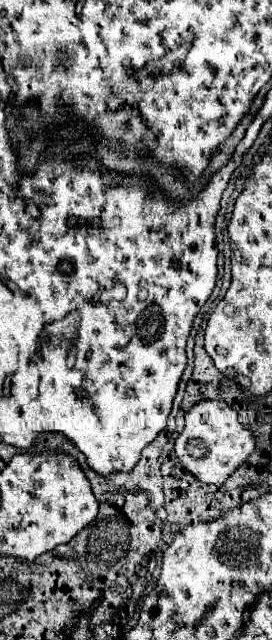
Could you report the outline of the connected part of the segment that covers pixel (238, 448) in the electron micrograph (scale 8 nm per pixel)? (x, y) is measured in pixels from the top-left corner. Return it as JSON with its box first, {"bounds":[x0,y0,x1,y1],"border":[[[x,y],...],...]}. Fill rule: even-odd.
{"bounds":[176,400,254,486],"border":[[[202,400],[186,414],[186,426],[176,438],[176,456],[200,482],[220,486],[254,452],[254,436],[236,416],[236,410],[220,400]]]}

